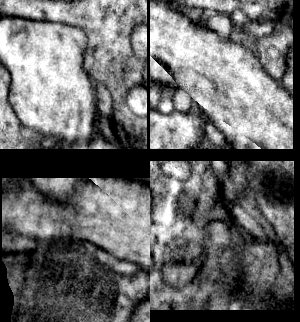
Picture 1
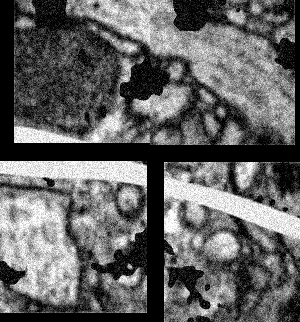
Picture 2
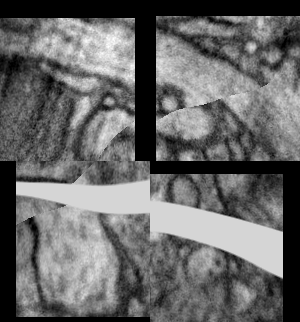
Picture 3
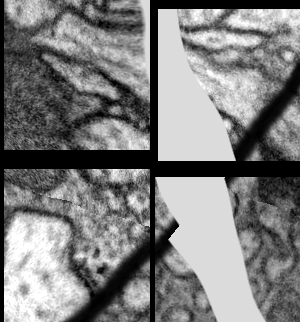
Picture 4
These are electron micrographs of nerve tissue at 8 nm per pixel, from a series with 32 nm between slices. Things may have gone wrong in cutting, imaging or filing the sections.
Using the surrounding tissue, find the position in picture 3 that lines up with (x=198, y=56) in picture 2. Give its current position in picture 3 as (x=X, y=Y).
(x=193, y=89)

